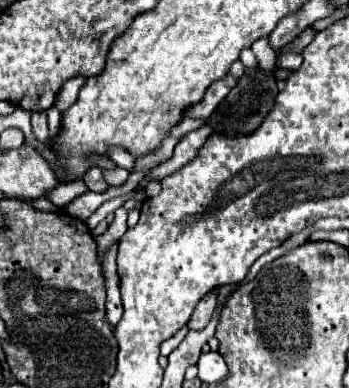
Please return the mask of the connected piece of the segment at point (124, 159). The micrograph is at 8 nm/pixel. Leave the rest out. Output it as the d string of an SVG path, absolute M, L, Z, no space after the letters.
M112 147L110 153L108 153L108 157L110 157L118 167L124 167L124 169L128 169L128 171L134 171L134 163L136 163L136 159L134 159L134 155L126 153L124 149L120 149L120 147Z

